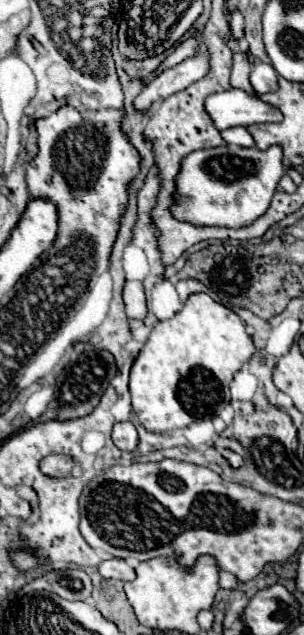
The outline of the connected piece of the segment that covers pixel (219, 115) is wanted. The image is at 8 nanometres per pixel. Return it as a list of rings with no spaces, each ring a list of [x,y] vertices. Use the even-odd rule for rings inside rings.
[[[230,88],[226,92],[210,94],[206,98],[206,112],[218,130],[232,126],[250,126],[256,122],[280,122],[282,114],[278,108],[264,104],[244,90]]]

